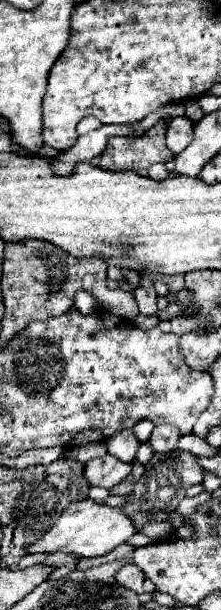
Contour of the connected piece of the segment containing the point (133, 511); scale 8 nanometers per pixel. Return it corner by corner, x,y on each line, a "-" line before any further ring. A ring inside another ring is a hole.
173,451
169,455
153,455
151,461
145,465
143,477
133,487
129,499
121,507
123,513
135,523
137,533
141,533
145,523
151,521
165,521
167,517
157,517
157,513
171,513
185,497
185,489
195,483
203,481
203,469
197,463
197,457
185,451

